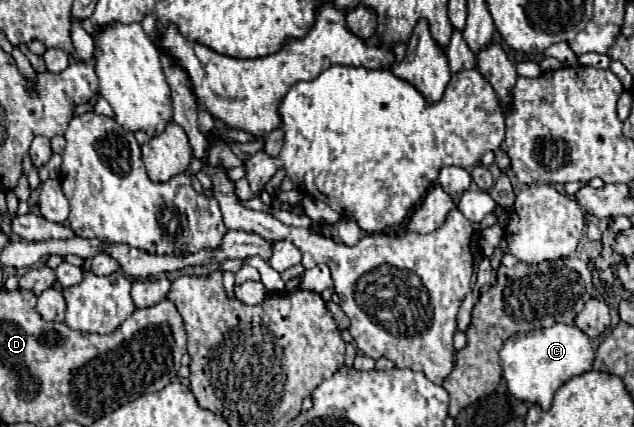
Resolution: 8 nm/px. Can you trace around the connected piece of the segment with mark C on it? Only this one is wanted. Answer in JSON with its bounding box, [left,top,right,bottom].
[501,324,595,410]

